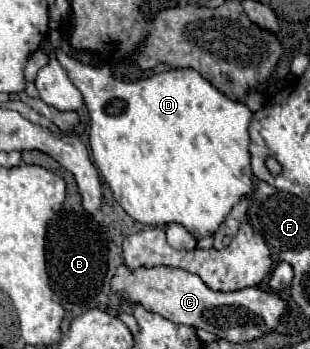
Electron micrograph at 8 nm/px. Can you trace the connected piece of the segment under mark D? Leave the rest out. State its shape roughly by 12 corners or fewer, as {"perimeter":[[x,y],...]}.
{"perimeter":[[49,41],[115,201],[215,233],[249,121],[195,69],[139,81]]}

